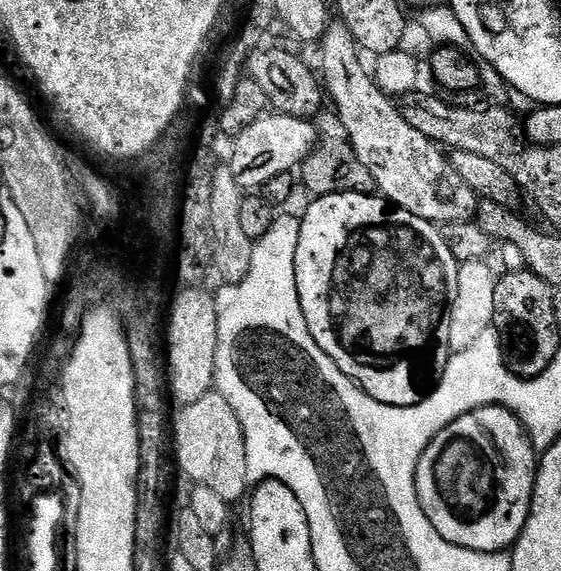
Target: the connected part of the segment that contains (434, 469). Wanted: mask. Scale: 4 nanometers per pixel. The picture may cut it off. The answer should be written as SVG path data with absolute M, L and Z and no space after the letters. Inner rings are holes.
M484 406L447 424L423 452L415 476L419 504L443 540L475 552L500 554L517 545L527 524L538 465L539 454L531 444L525 425L507 408Z

